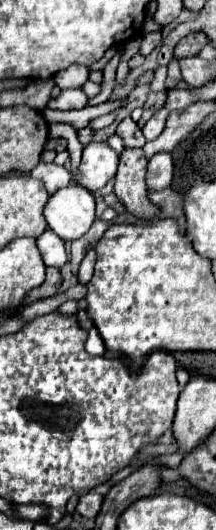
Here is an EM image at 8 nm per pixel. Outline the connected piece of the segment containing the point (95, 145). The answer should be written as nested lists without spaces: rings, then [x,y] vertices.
[[[91,141],[83,149],[83,161],[77,171],[77,183],[89,191],[105,187],[117,173],[119,155],[105,141]]]

